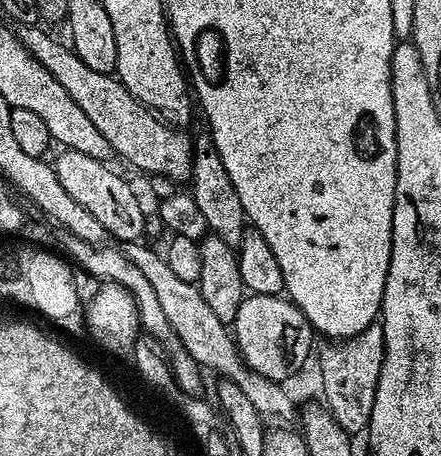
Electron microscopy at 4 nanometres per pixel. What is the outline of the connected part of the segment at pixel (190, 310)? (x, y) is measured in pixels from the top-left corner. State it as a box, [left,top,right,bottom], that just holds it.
[122,241,297,428]

